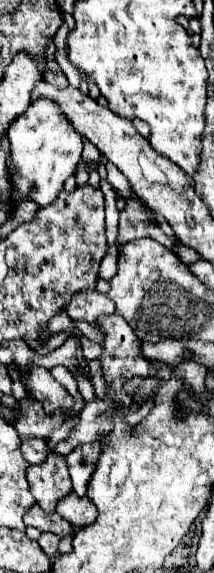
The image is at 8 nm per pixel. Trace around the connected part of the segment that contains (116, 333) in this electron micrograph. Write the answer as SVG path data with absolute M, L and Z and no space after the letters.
M117 312L105 316L97 326L105 332L105 350L99 358L105 380L113 386L111 396L117 404L129 404L129 396L121 392L121 384L129 380L129 376L145 376L145 372L149 372L149 360L141 356L139 338Z

